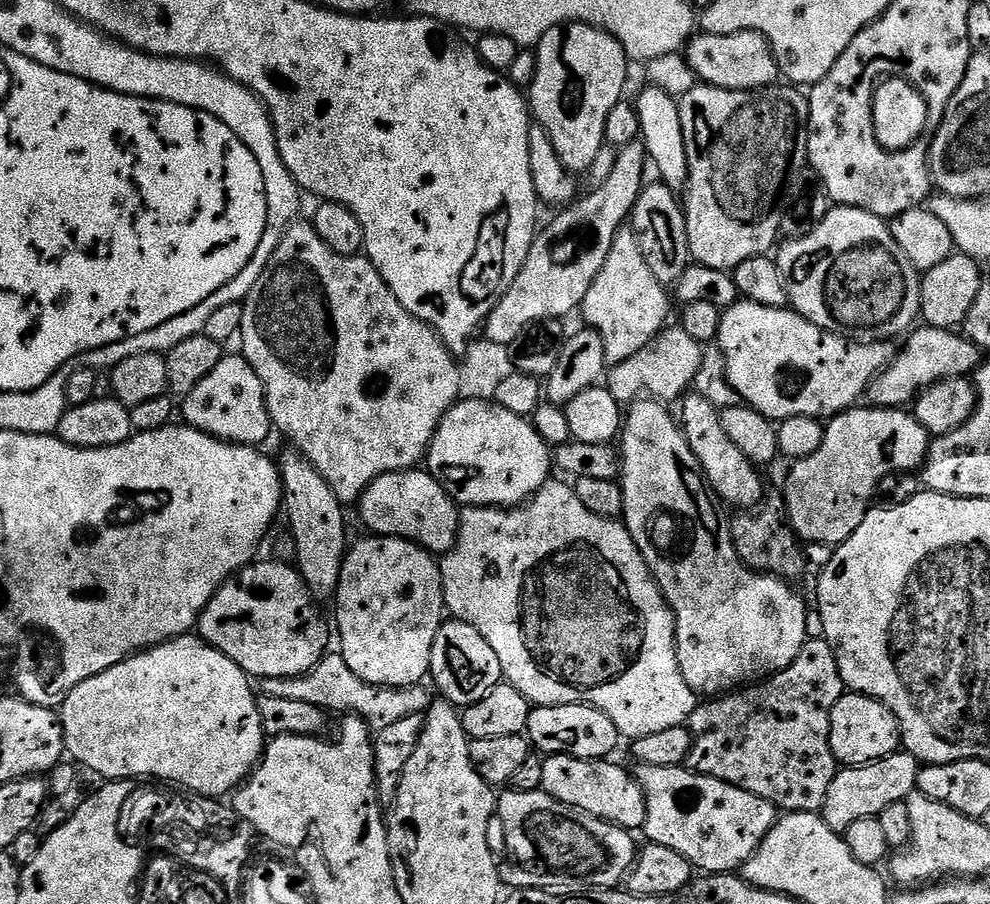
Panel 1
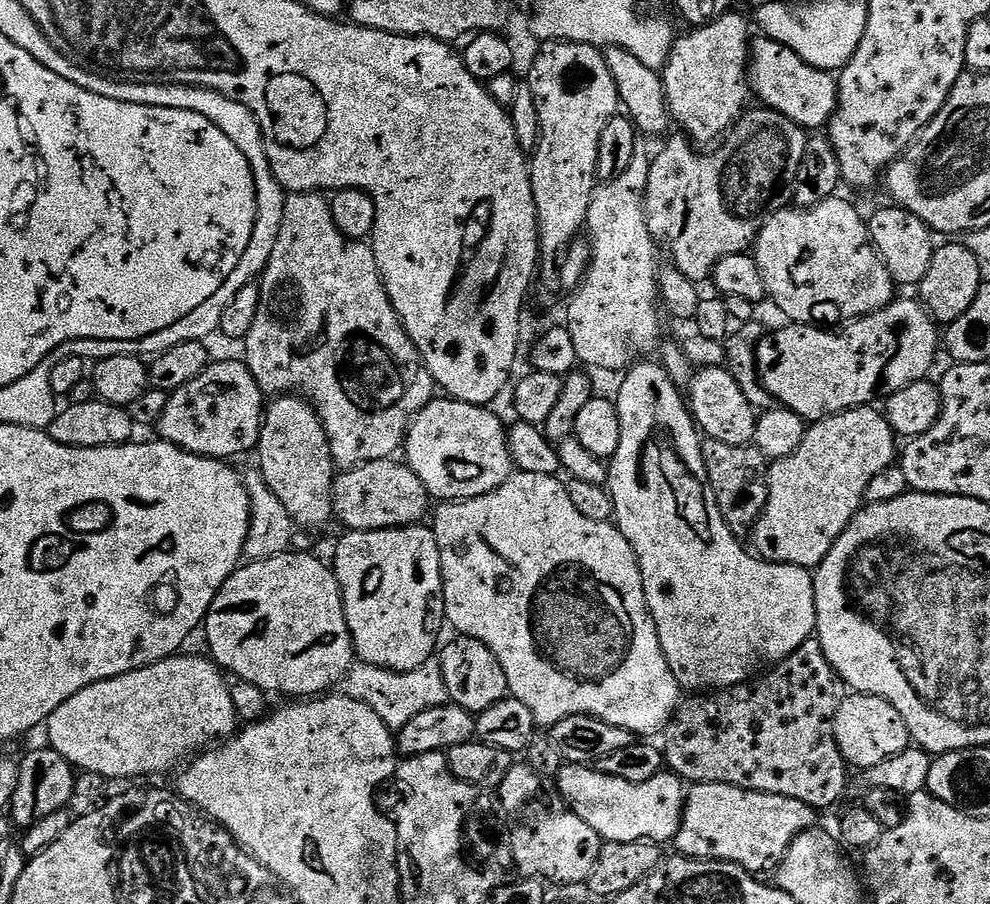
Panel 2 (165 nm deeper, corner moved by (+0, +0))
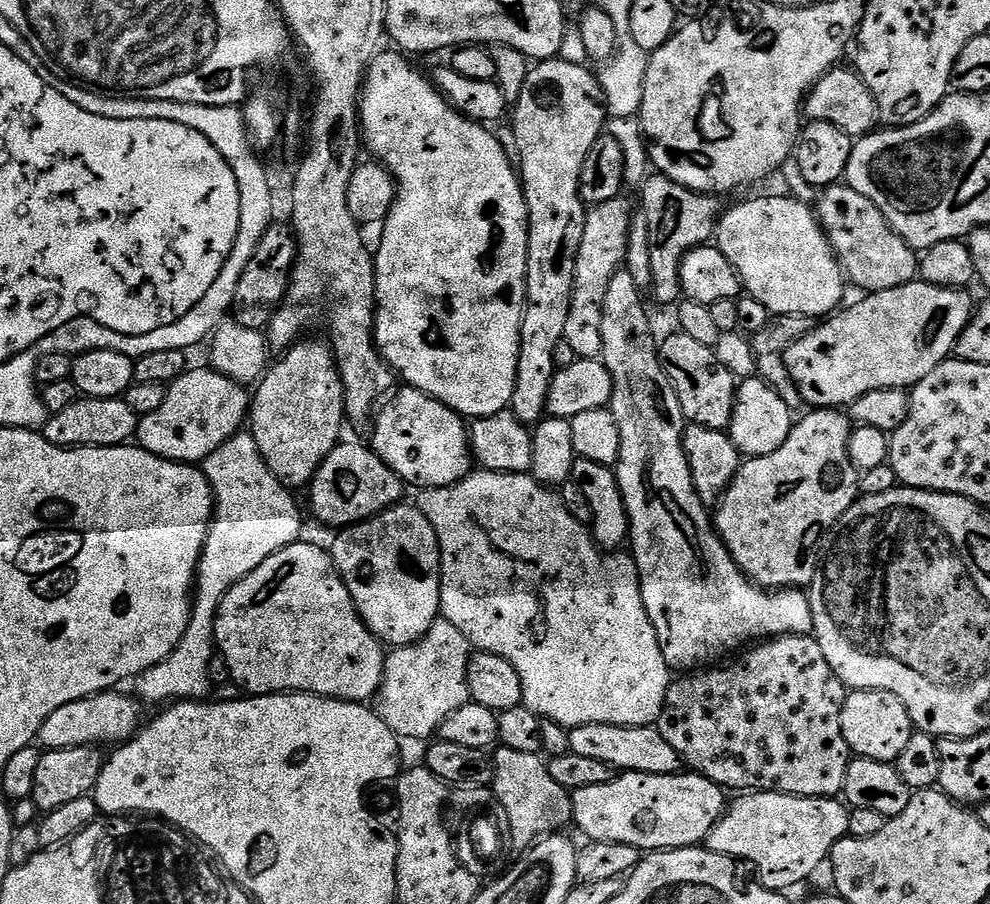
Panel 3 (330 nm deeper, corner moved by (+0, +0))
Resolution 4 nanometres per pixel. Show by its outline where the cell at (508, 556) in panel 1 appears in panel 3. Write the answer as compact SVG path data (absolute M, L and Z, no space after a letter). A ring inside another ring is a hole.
M473 470L465 480L441 488L426 488L414 500L415 507L426 514L426 522L434 526L434 534L440 547L440 616L454 622L462 634L472 643L473 649L489 652L498 658L506 658L522 682L523 707L529 708L541 720L553 720L563 728L573 729L587 724L613 724L623 728L647 728L659 721L664 709L664 699L670 683L670 669L662 658L662 646L658 646L658 634L646 614L642 602L640 575L636 562L628 554L609 554L596 545L589 525L578 522L564 501L551 488L545 488L531 474L522 472L485 472Z

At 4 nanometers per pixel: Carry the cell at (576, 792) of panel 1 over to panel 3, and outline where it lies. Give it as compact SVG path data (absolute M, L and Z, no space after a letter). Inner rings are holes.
M691 770L674 774L642 774L625 772L602 786L582 786L571 793L572 818L592 842L626 842L641 850L667 850L691 848L705 843L712 829L724 817L726 807L725 789L710 778L699 776Z

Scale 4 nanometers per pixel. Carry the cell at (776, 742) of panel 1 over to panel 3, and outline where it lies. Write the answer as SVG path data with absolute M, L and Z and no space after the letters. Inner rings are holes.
M815 635L769 638L749 647L744 654L744 660L738 661L737 664L725 663L723 666L712 666L707 670L697 671L695 674L681 675L669 683L668 693L664 699L664 709L658 721L662 738L666 738L666 742L670 742L670 746L674 746L674 750L679 754L681 761L691 771L698 773L699 776L710 778L725 790L737 788L735 791L740 794L777 792L787 796L809 796L810 798L818 798L819 796L839 797L844 791L846 770L850 759L846 738L842 738L842 718L840 717L840 708L844 704L846 686L840 681L838 674L834 674L830 662L826 662L826 654L822 654L822 646L818 646Z

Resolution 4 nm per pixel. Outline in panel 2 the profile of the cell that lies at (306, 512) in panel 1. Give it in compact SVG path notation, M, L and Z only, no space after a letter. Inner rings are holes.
M295 394L275 397L264 409L264 424L254 452L260 455L260 477L278 494L293 525L320 528L333 519L332 488L336 485L338 466L332 461L326 430L307 400Z

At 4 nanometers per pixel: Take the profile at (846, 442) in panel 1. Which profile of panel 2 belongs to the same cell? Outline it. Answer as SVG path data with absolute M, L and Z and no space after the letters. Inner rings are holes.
M872 406L852 408L848 412L839 412L837 416L826 416L815 421L805 431L798 450L769 467L766 506L750 529L751 547L761 560L815 570L824 561L826 554L830 554L834 542L838 542L846 526L850 526L857 512L865 507L866 485L879 472L890 467L898 456L896 433L888 425L883 411L876 409L875 412L874 409Z

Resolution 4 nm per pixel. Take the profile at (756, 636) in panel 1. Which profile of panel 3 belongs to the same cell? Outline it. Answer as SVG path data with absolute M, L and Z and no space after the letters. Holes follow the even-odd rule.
M621 270L614 274L602 302L600 356L612 375L610 411L614 414L620 431L620 457L616 459L614 471L628 511L630 555L635 560L640 575L642 602L646 606L646 614L650 614L654 634L658 634L662 658L666 658L673 673L692 674L723 661L723 656L735 648L743 649L753 642L763 642L777 636L811 633L812 607L803 591L784 590L773 594L769 589L752 583L741 572L728 553L728 548L721 542L720 535L716 533L713 517L700 501L690 466L686 462L686 421L682 406L678 406L674 386L670 386L670 378L666 378L666 370L660 361L658 336L652 333L644 296L642 289L634 286L633 275L627 270Z

